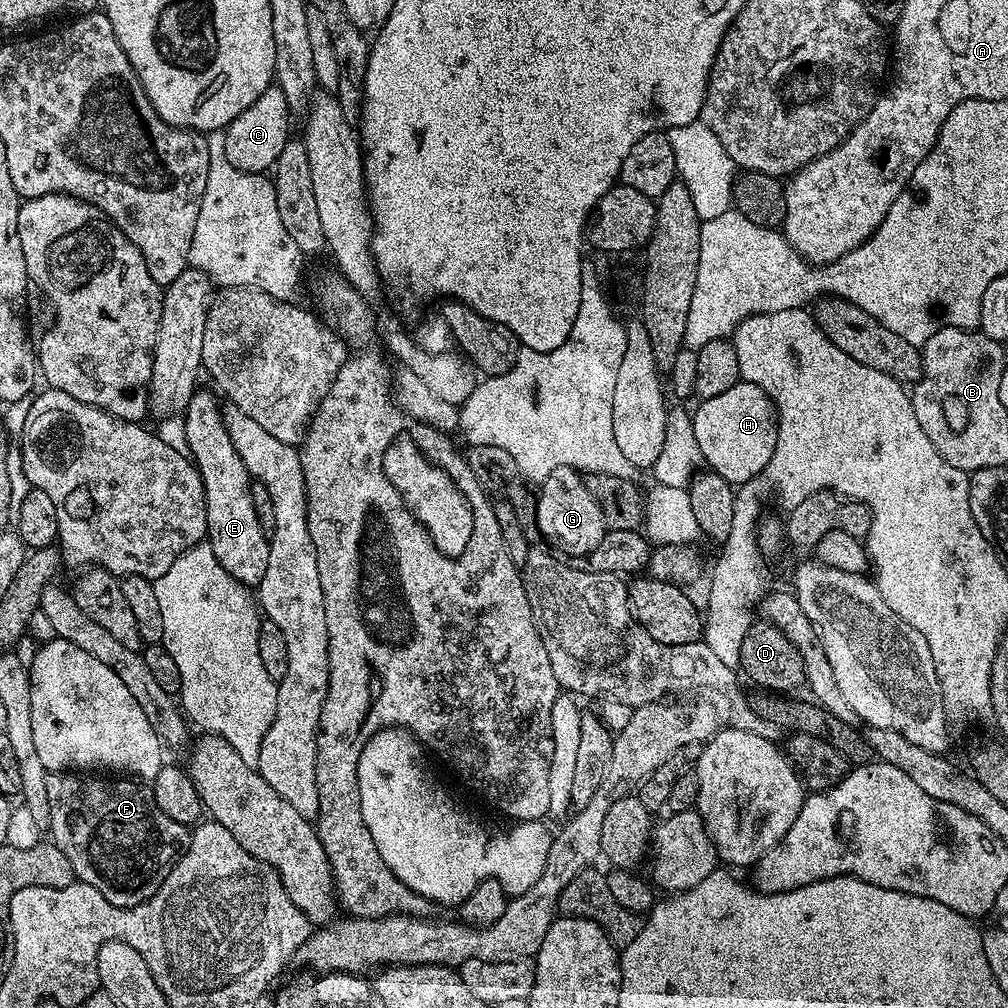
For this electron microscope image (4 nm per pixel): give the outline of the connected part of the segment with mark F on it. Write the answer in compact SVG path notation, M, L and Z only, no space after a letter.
M72 770L67 772L49 772L48 777L46 778L46 802L48 803L48 809L50 810L47 831L49 833L52 832L52 836L50 836L51 843L56 844L58 850L62 850L62 854L66 854L66 858L70 858L70 864L74 866L74 874L79 883L94 886L94 890L98 890L102 896L114 906L118 906L119 908L133 908L139 904L146 903L146 901L148 901L148 899L162 886L166 874L170 874L170 870L179 862L180 855L183 854L185 848L188 847L190 828L187 824L174 822L174 818L170 818L170 814L162 814L162 810L156 804L156 799L152 797L151 787L145 786L143 783L137 782L132 778L99 780L96 776L99 775L77 774Z

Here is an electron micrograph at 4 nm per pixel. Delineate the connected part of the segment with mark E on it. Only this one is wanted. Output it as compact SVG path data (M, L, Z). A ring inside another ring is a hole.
M198 390L190 398L188 407L182 413L184 420L184 440L188 443L187 451L194 461L200 477L204 483L206 494L206 506L208 507L208 534L206 542L214 550L214 558L218 558L220 565L240 584L245 586L259 586L262 582L262 574L266 574L266 562L270 562L269 533L258 522L258 514L254 514L254 502L252 501L253 481L248 475L242 458L238 458L238 450L234 448L234 442L230 442L230 434L226 430L224 413L221 401L216 401L210 393Z

